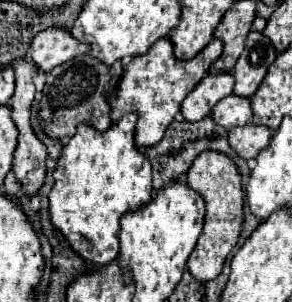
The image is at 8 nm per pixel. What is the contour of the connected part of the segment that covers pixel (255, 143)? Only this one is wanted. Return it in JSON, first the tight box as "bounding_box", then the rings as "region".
{"bounding_box":[229,125,271,161],"region":[[[245,125],[229,129],[229,145],[245,161],[253,159],[271,141],[271,129],[261,125]]]}

